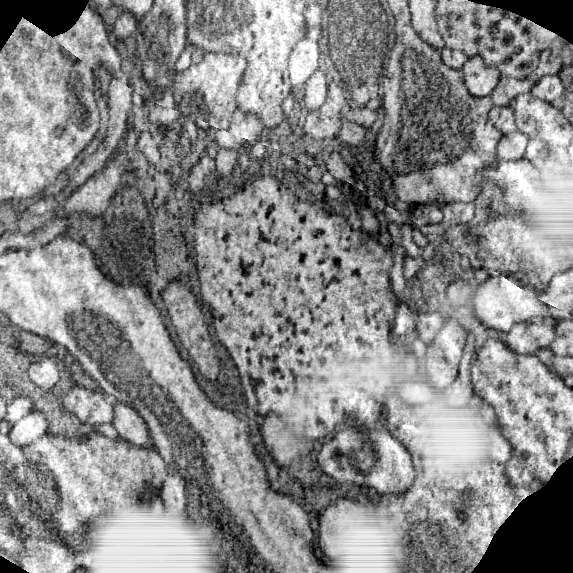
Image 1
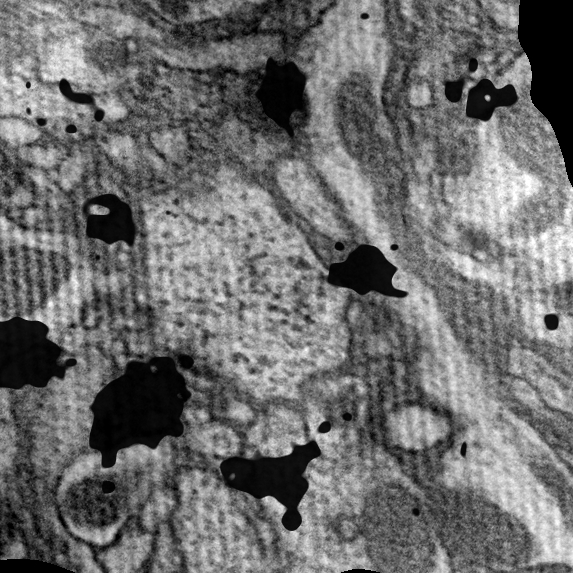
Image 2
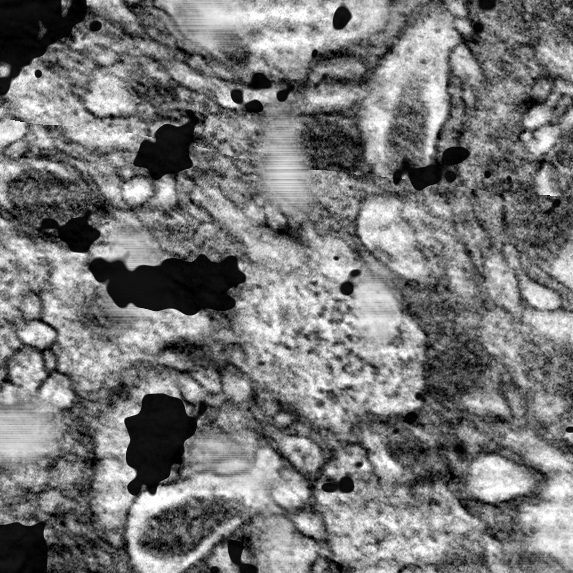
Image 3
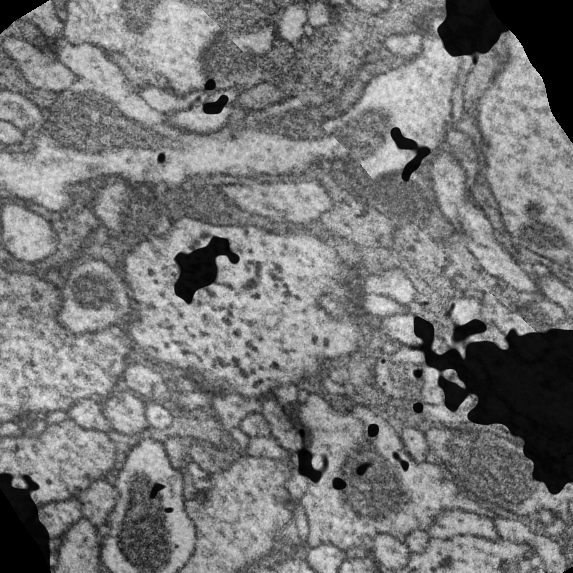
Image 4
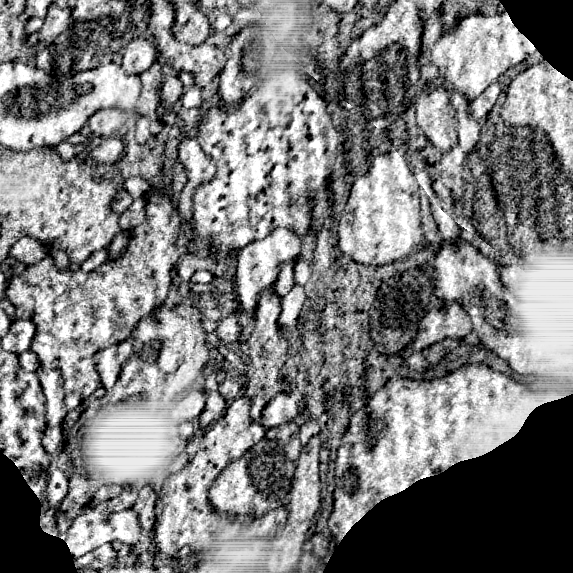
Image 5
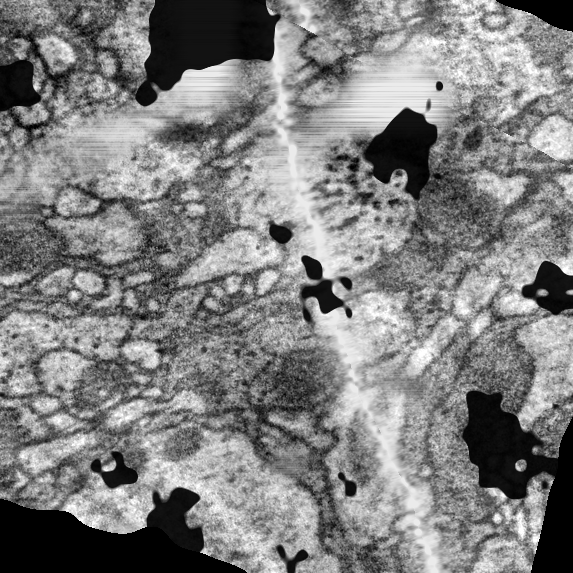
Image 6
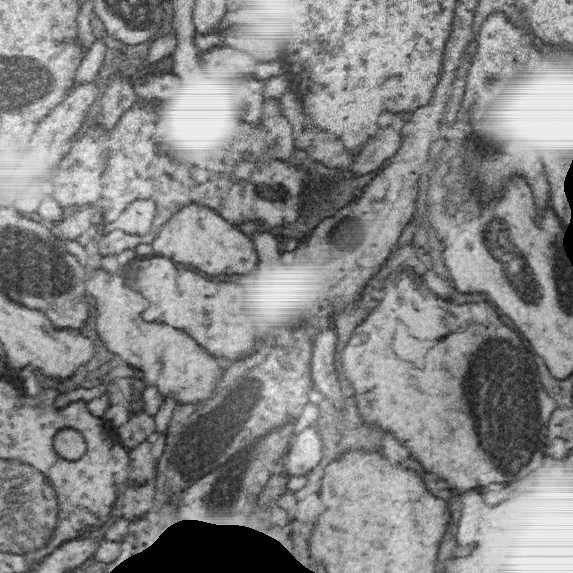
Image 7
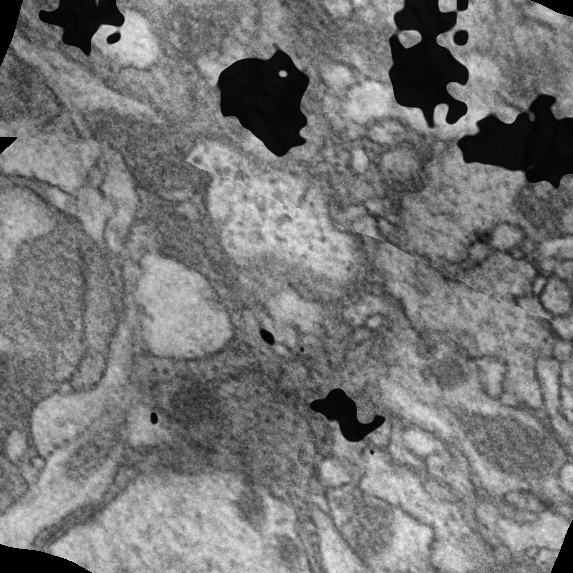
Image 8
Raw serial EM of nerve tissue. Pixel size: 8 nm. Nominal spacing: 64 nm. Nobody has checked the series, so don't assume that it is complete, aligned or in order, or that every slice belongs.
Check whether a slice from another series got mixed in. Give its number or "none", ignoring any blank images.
7

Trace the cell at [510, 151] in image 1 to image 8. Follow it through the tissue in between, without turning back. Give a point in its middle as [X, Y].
[565, 246]

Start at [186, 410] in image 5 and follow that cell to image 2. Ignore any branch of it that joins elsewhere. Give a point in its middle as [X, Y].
[47, 158]

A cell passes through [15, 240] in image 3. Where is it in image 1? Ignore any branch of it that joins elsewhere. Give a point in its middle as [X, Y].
[421, 1]

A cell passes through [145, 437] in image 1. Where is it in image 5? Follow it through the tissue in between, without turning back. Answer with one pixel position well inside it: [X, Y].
[435, 115]

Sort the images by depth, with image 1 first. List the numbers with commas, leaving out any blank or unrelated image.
1, 2, 4, 3, 6, 5, 8

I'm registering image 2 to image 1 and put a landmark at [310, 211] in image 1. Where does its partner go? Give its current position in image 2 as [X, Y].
[148, 250]

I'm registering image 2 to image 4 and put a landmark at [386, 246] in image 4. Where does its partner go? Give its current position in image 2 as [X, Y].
[212, 134]

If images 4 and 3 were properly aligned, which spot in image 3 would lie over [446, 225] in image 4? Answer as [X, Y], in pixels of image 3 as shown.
[286, 119]

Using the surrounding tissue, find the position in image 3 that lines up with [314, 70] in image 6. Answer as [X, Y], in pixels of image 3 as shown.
[289, 472]

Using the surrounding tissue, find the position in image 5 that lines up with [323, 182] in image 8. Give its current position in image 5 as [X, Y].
[184, 147]

